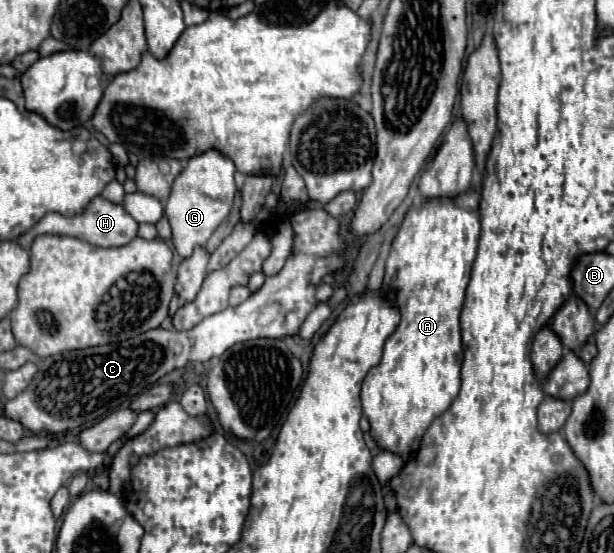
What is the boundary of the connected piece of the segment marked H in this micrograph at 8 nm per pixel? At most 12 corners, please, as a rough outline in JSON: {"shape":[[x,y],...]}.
{"shape":[[94,197],[80,215],[48,213],[18,237],[68,235],[120,247],[138,235],[122,205]]}

